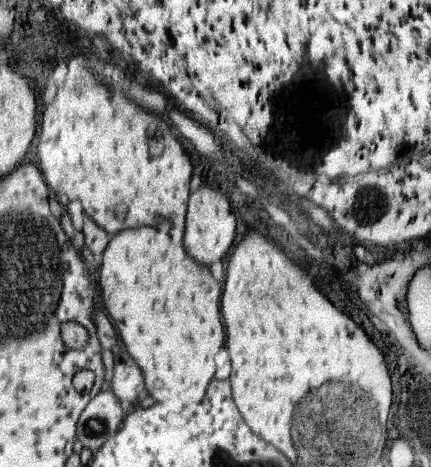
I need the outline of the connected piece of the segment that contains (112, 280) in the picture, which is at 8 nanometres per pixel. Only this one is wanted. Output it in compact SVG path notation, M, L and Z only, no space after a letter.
M141 226L136 228L126 228L122 232L118 232L110 244L106 246L106 254L103 254L103 258L99 262L98 276L100 280L100 288L102 288L102 300L105 302L107 310L110 310L108 318L112 322L112 326L118 330L119 342L124 344L128 356L138 364L138 366L144 372L145 388L148 389L149 396L154 398L155 402L172 402L172 406L180 404L180 406L188 406L188 404L198 404L202 398L205 398L206 388L208 388L208 382L212 380L214 376L214 370L216 370L216 364L214 364L214 356L216 352L224 346L224 326L222 326L222 316L220 316L220 294L222 294L222 288L220 288L220 282L212 276L212 272L206 268L206 266L200 266L198 262L194 262L186 250L184 250L183 244L184 236L182 240L178 240L178 236L168 236L167 232L162 232L160 229L151 226Z

